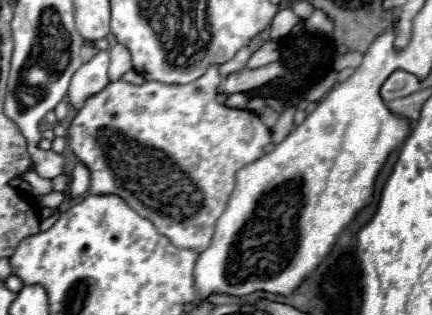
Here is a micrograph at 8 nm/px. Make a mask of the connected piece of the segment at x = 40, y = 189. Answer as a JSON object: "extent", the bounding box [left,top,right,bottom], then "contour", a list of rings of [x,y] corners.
{"extent":[22,169,52,197],"contour":[[[34,169],[26,171],[22,177],[24,177],[26,183],[30,183],[32,195],[34,195],[34,197],[40,197],[40,195],[46,195],[46,193],[52,191],[52,183],[50,183],[48,179],[42,179]]]}

